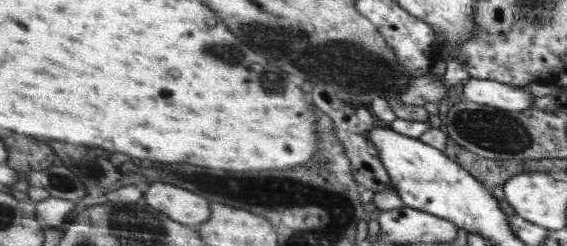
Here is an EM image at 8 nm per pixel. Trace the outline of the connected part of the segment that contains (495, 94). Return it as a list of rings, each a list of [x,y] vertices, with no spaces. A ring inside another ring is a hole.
[[[470,77],[463,85],[465,101],[495,108],[522,111],[532,103],[532,93],[528,87],[503,84],[496,80],[481,80]]]

